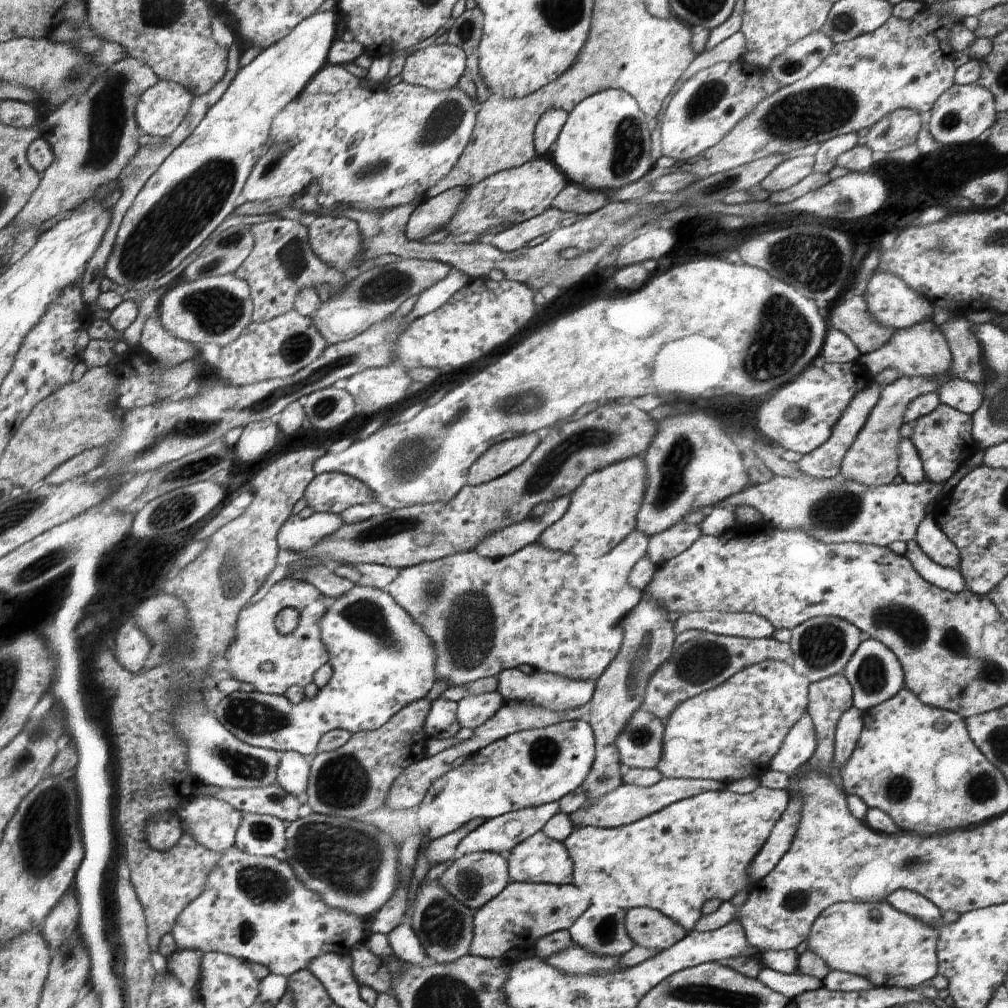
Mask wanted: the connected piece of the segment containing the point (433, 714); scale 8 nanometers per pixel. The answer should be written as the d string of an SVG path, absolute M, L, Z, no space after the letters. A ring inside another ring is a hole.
M439 697L432 702L429 716L425 722L428 738L450 738L460 730L456 720L456 701Z

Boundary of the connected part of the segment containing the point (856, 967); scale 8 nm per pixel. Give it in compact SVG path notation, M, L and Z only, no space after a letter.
M860 901L854 902L839 902L830 905L822 911L822 914L812 923L808 939L808 949L814 954L824 959L824 962L831 968L831 970L839 970L845 973L857 974L858 976L867 978L868 981L875 987L900 987L901 989L914 988L918 989L923 982L930 980L937 975L938 959L937 959L937 944L939 941L939 932L928 923L922 922L913 916L904 914L896 910L888 901L878 901L875 903L865 903Z

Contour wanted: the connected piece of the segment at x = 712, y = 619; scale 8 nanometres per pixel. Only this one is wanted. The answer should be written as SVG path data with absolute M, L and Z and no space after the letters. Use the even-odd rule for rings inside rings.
M694 611L673 618L674 630L679 635L690 629L730 635L747 639L772 638L776 628L769 619L754 613L723 613Z

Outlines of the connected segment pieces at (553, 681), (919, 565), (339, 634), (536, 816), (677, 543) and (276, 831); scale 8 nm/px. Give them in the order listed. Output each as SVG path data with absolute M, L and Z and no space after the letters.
M506 669L498 675L498 688L496 692L504 698L504 704L508 701L519 703L531 703L551 711L562 713L582 709L592 700L593 689L596 681L573 681L572 679L535 670L531 675L525 675L518 669Z
M915 539L907 542L906 558L912 563L914 570L930 584L958 594L965 591L966 583L964 577L958 569L954 570L948 567L936 564L923 550Z
M356 584L343 596L332 600L329 612L322 618L321 634L333 668L328 684L317 688L315 697L304 696L298 704L291 703L285 694L271 695L260 691L239 690L220 695L214 710L226 730L249 745L310 756L317 752L321 738L331 730L342 729L354 734L380 729L406 705L425 697L438 680L437 652L431 638L386 590Z
M550 802L534 808L526 807L517 811L510 811L496 818L484 821L480 827L476 827L469 832L458 844L457 851L464 855L475 853L476 851L490 851L495 853L512 852L517 845L520 845L526 838L532 837L554 816L561 812L560 802Z
M696 519L677 523L665 530L664 533L649 538L647 557L656 567L660 567L671 558L690 548L701 534Z
M247 813L235 834L234 846L249 855L274 857L285 850L284 821L262 813Z

